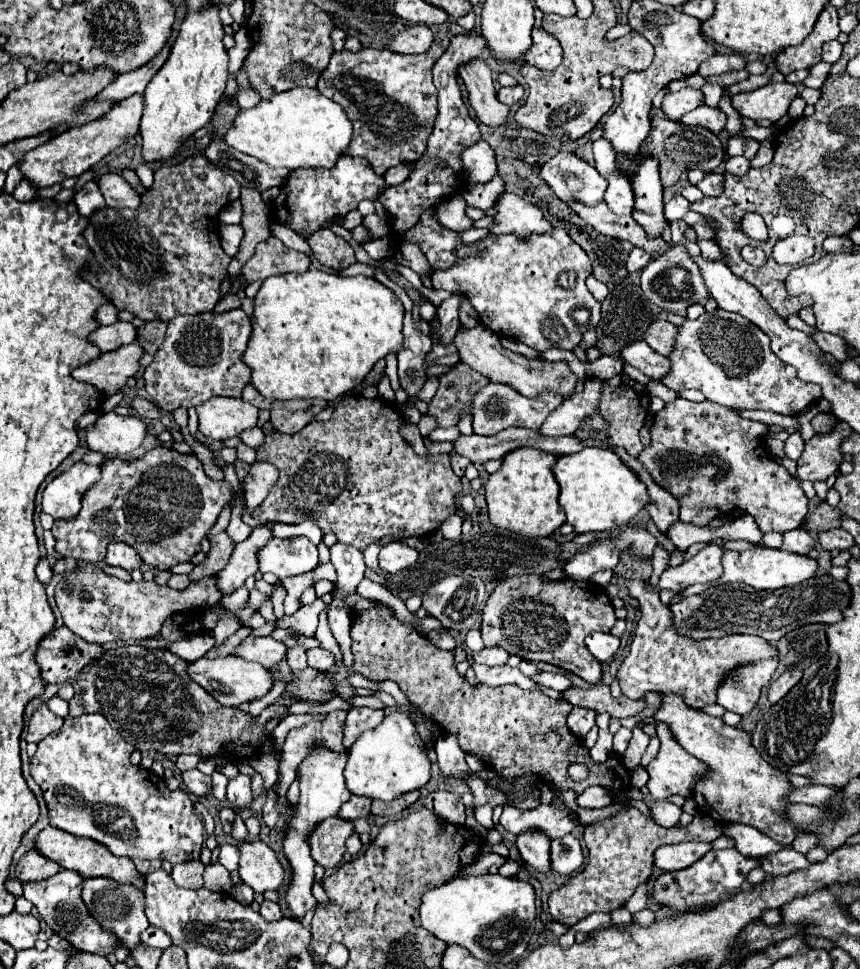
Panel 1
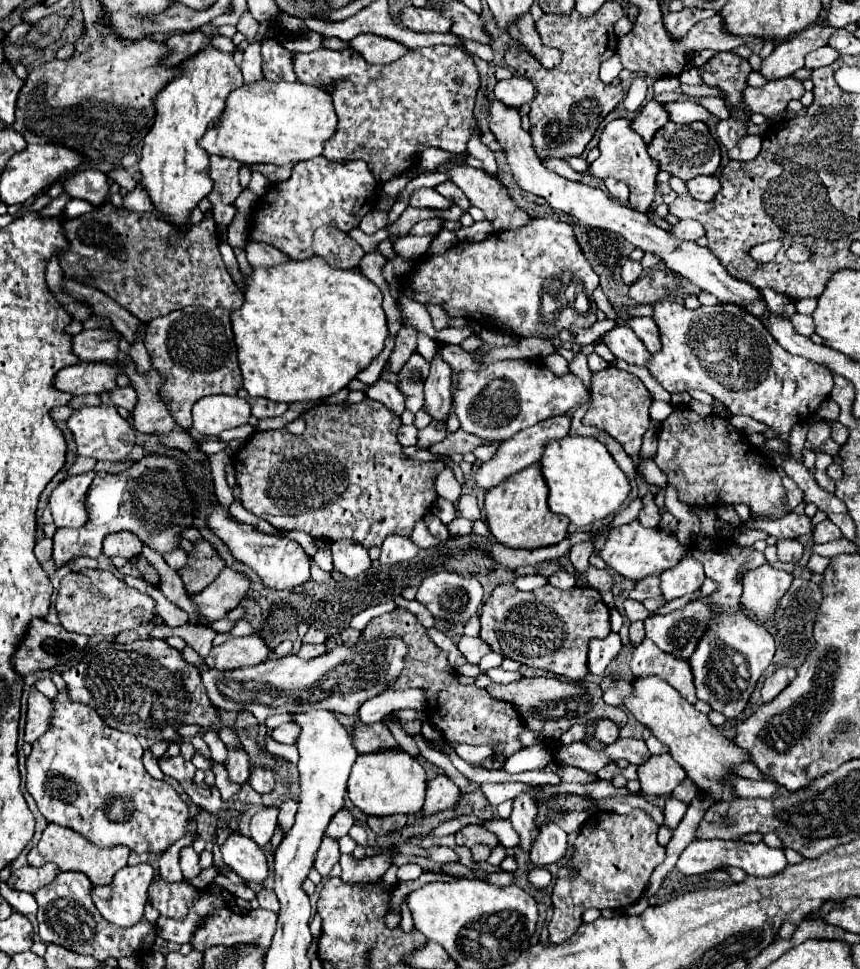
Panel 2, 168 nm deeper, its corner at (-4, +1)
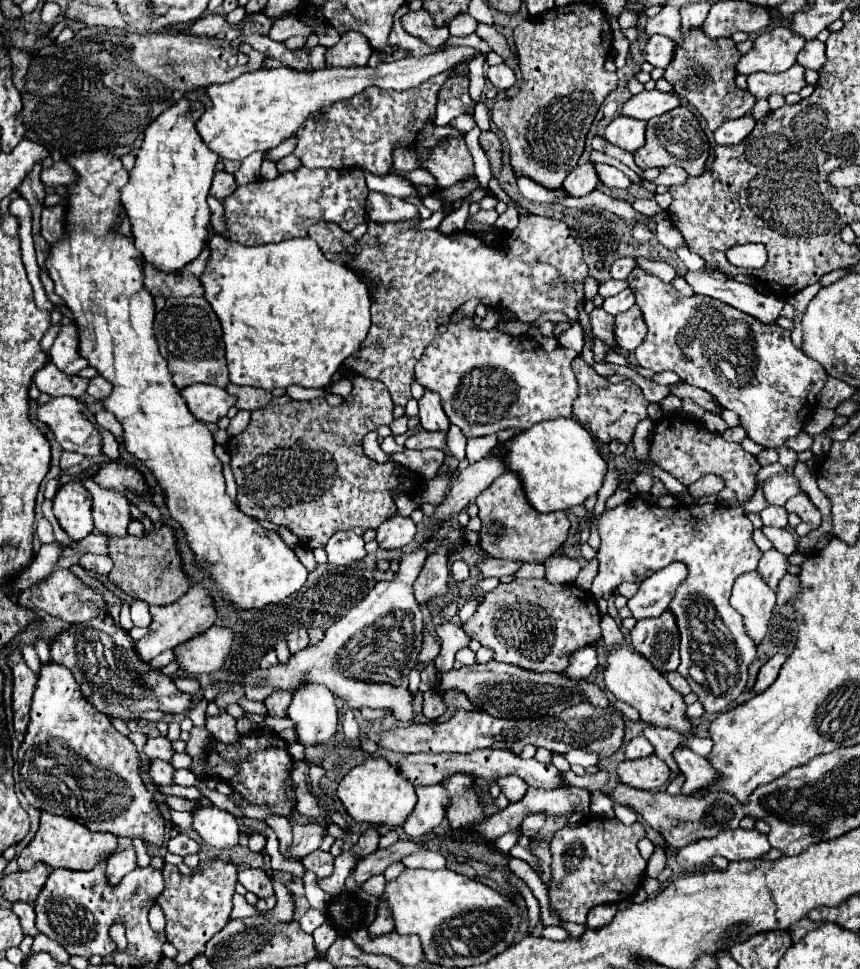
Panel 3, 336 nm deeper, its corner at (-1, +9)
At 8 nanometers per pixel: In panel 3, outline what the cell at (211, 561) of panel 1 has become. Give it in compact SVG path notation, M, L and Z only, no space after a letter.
M168 525L144 529L142 537L126 535L122 539L114 539L114 535L110 535L108 557L114 561L114 567L108 573L108 581L120 587L132 599L142 599L150 605L168 605L188 591L188 577L180 569L174 533Z

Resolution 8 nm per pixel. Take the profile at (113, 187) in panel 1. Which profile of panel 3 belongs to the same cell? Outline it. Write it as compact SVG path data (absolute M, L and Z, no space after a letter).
M58 161L52 163L48 169L44 167L40 173L40 181L46 187L58 187L58 185L70 185L76 179L76 173L72 171L72 167L66 161Z

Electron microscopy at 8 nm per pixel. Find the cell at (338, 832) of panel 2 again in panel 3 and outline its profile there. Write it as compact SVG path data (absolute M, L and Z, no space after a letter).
M294 817L288 819L294 827L294 837L292 837L292 843L288 847L288 853L290 853L290 859L302 859L306 857L308 853L316 851L318 845L322 843L322 837L326 833L326 826L321 826L316 823L306 823L306 825L300 825Z

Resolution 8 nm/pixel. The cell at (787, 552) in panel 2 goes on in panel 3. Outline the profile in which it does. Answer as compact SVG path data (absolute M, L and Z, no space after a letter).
M770 549L762 555L760 563L758 563L758 575L762 575L762 579L766 579L766 585L776 591L778 589L778 583L780 579L786 575L786 569L788 569L788 563L786 563L786 555L782 555L780 551L776 549Z

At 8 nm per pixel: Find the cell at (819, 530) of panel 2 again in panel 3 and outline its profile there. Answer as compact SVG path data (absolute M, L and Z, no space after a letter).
M798 493L798 495L794 495L794 499L788 499L784 507L788 513L796 513L802 521L806 521L814 527L820 527L820 511L816 509L816 505L810 501L808 495Z

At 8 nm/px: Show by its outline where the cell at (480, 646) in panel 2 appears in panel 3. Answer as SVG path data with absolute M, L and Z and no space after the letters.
M450 621L436 625L434 635L440 641L440 653L436 657L436 669L438 671L450 671L454 665L456 651L462 647L468 647L470 637L464 633L464 629L460 625L454 625Z

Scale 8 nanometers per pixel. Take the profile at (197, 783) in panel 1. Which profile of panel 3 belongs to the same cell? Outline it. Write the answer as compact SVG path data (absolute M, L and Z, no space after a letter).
M146 737L146 745L144 745L144 753L148 757L158 757L164 761L170 761L170 757L174 755L172 743L168 737Z

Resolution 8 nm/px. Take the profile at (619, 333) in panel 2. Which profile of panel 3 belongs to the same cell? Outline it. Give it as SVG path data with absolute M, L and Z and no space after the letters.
M594 307L590 311L590 325L592 325L594 335L604 339L610 347L616 347L614 345L614 317L610 317L602 307Z

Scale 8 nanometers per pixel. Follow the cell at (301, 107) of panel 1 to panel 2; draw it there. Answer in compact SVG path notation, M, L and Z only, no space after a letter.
M257 81L229 93L223 121L199 141L209 155L231 157L243 165L287 165L321 155L323 145L337 133L337 115L331 95L305 83Z

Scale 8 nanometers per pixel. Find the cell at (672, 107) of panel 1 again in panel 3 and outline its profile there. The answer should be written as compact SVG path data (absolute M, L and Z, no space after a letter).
M618 115L604 129L604 137L612 145L616 145L628 153L634 153L644 145L644 131L646 131L646 121Z

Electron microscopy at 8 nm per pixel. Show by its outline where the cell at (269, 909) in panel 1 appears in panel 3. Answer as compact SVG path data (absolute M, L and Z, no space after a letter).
M244 869L238 873L238 881L244 885L246 891L254 893L256 897L270 897L274 895L272 881L268 879L264 869Z

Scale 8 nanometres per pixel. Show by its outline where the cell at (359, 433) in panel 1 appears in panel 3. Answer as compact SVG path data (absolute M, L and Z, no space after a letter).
M354 371L344 373L344 377L350 379L352 393L338 407L328 405L324 397L306 403L296 403L286 395L274 397L266 407L252 413L246 431L230 437L226 443L226 449L232 457L230 465L238 487L236 503L240 511L252 519L266 519L276 525L284 525L306 549L324 547L336 531L354 531L356 535L364 535L366 529L378 529L396 513L392 491L396 489L398 493L412 495L414 485L422 483L418 473L408 471L398 463L380 465L364 455L364 435L380 425L392 423L394 403L382 381L366 379Z

